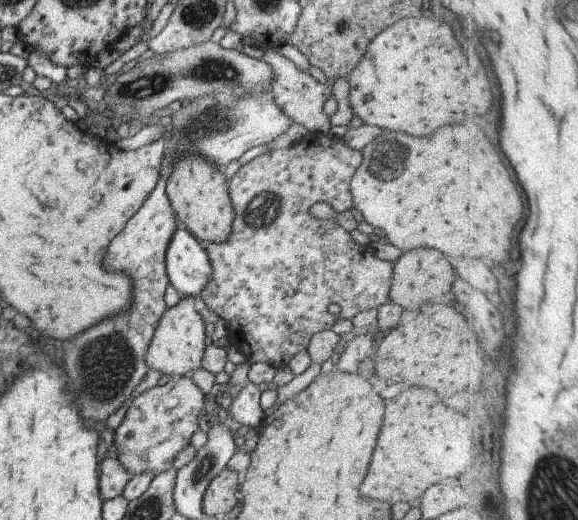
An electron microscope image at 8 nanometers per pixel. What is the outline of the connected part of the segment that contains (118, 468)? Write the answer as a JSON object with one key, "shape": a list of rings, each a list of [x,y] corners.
{"shape":[[[109,445],[107,456],[99,462],[99,492],[101,492],[101,496],[110,499],[121,495],[130,476],[130,472],[118,459],[116,450]]]}

